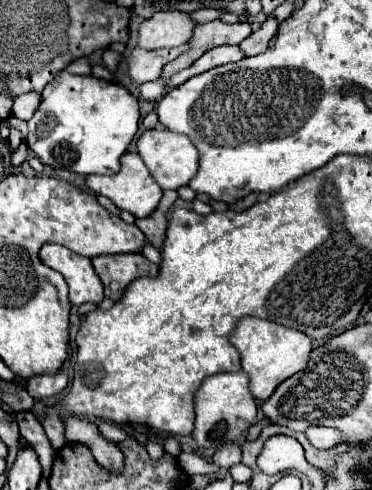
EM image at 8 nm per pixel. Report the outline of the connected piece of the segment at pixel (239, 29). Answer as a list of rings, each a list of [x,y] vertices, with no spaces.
[[[210,21],[210,23],[202,23],[196,27],[194,37],[190,39],[190,51],[182,53],[180,57],[176,57],[174,61],[170,61],[164,71],[162,77],[168,79],[174,73],[190,67],[198,57],[202,57],[206,51],[220,47],[220,45],[240,45],[248,35],[252,33],[250,23],[222,23],[222,21]]]

